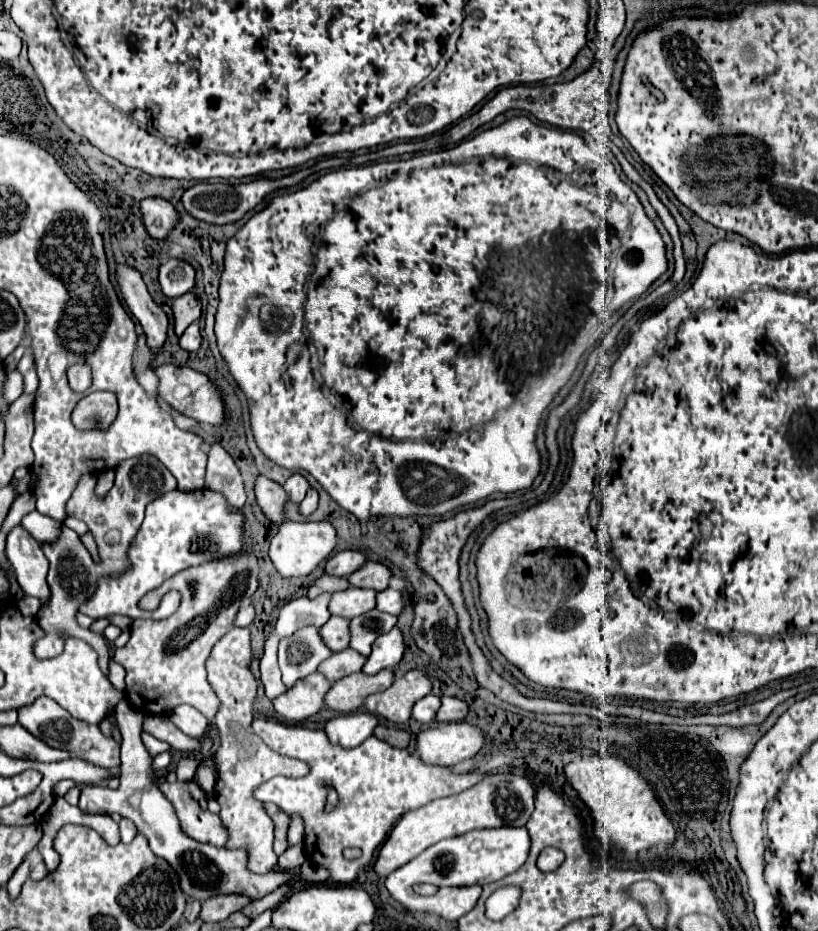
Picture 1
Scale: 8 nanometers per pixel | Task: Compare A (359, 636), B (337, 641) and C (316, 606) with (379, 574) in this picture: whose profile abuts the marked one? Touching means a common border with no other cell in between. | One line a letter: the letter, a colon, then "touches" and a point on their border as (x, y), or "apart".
A: apart
B: apart
C: apart

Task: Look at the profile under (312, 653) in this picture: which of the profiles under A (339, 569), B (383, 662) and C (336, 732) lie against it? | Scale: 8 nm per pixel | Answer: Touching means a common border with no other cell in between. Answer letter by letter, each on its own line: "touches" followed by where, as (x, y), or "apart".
A: apart
B: apart
C: apart

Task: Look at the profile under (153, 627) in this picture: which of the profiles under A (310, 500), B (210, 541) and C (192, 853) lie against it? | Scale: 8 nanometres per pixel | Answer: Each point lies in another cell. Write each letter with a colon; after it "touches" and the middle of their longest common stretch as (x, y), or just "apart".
A: apart
B: touches (187, 569)
C: touches (132, 706)

